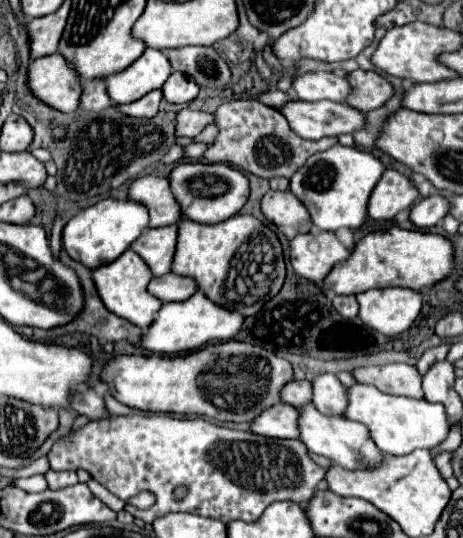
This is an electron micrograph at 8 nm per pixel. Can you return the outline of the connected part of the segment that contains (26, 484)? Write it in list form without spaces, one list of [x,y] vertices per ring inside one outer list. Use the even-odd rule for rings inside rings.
[[[30,476],[30,478],[18,478],[16,486],[26,492],[42,492],[46,490],[46,478],[44,476]]]

